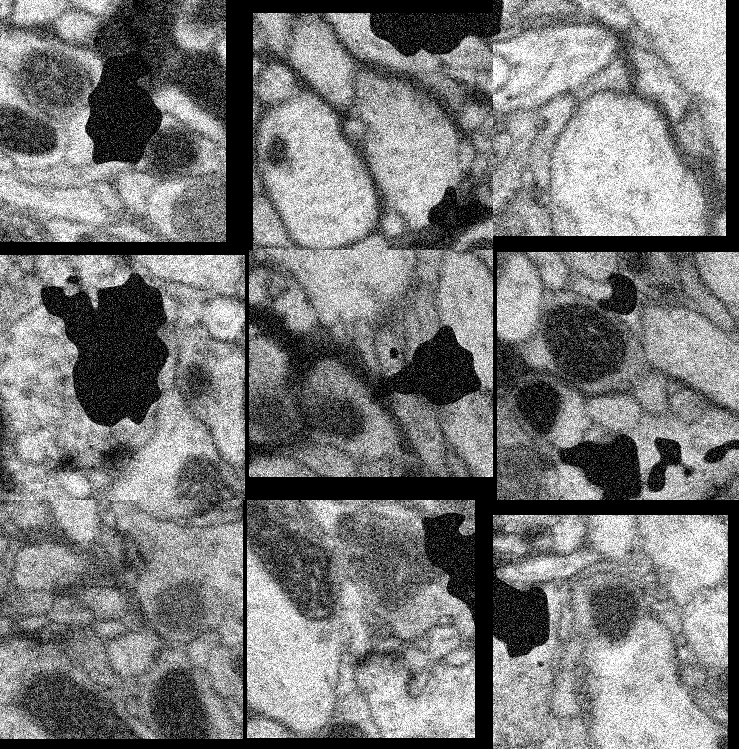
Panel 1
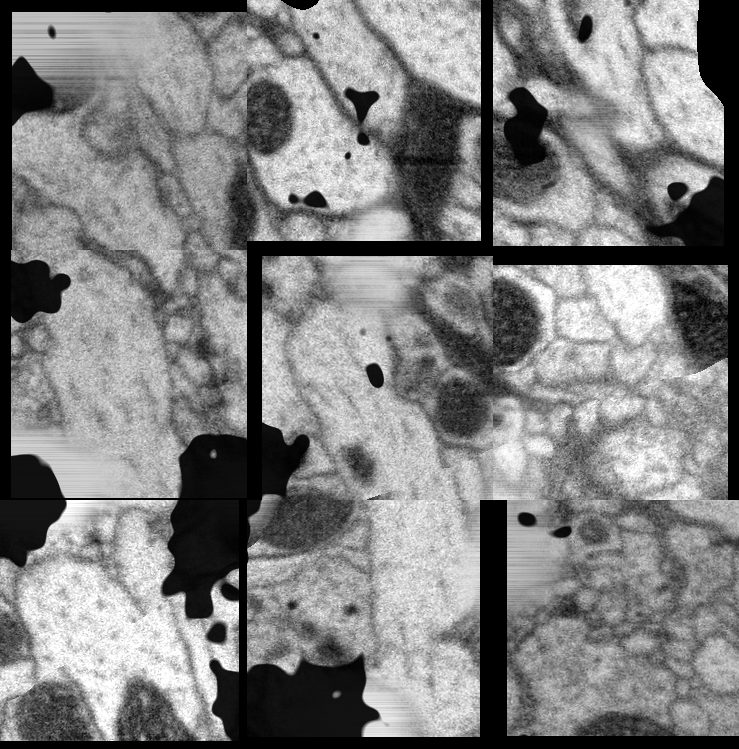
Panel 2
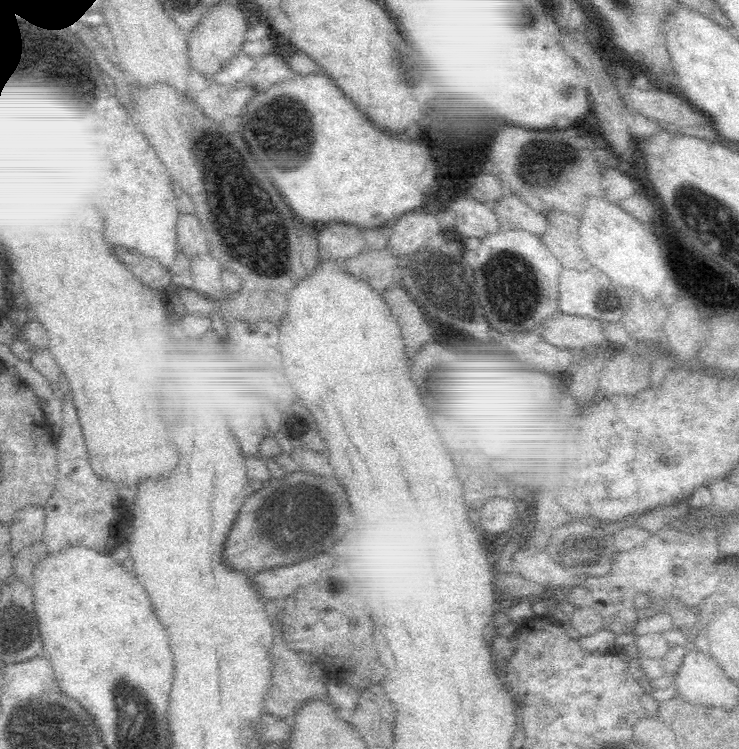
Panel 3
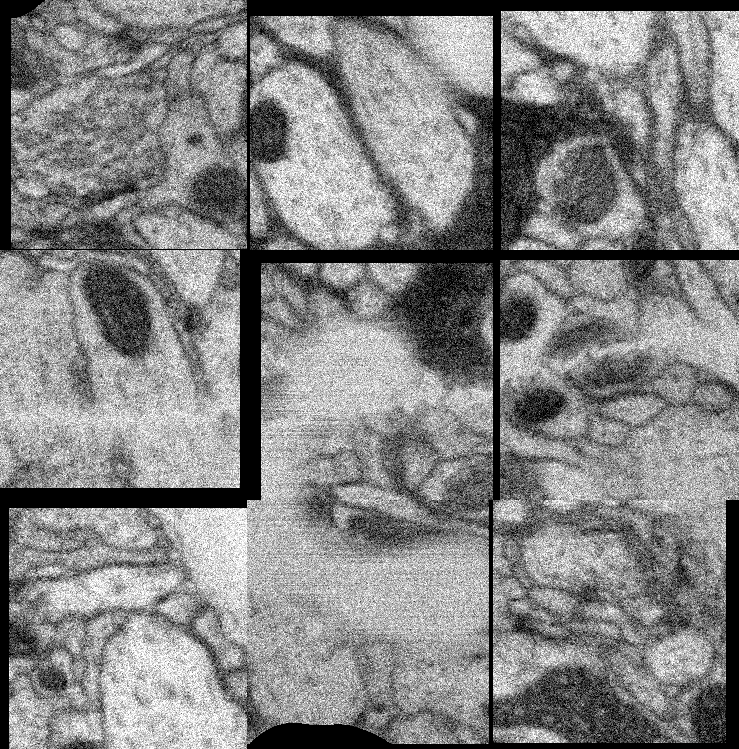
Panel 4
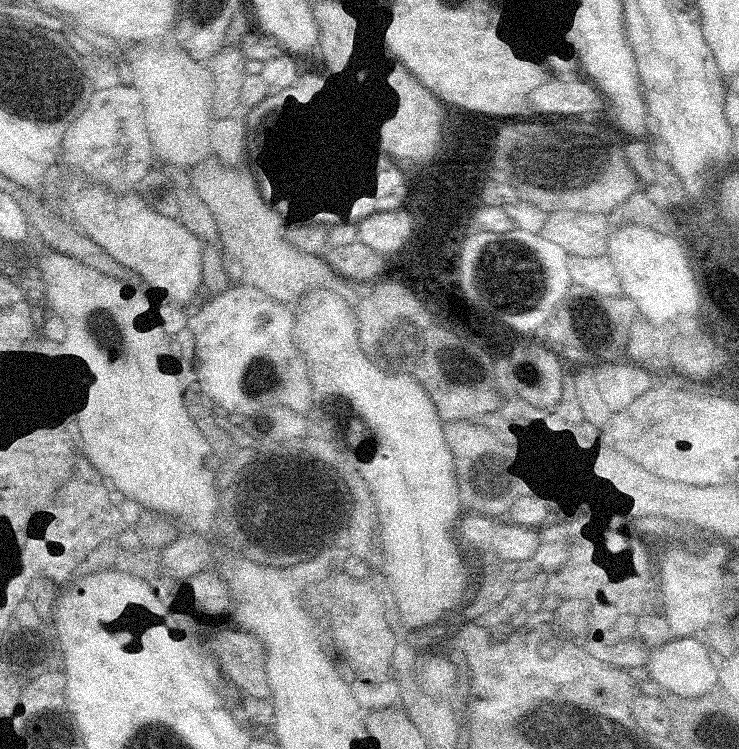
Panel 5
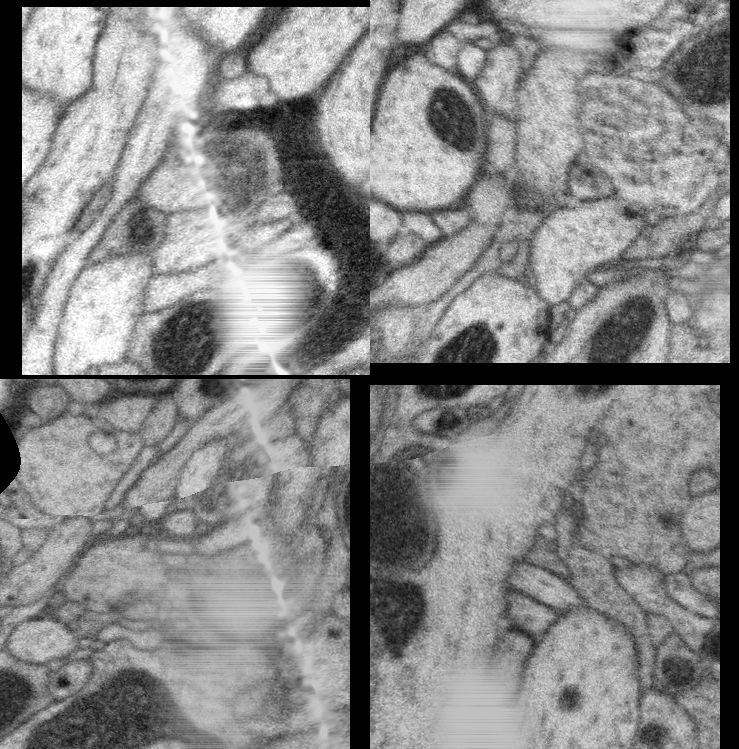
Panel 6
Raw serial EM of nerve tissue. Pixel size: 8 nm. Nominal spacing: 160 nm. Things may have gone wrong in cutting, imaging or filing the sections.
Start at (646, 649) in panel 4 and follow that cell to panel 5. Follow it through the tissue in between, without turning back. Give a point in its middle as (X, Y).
(686, 668)

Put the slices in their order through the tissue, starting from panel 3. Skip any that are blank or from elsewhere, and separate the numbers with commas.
3, 2, 5, 6, 4, 1

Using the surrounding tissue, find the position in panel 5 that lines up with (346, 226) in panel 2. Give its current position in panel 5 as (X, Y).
(361, 226)

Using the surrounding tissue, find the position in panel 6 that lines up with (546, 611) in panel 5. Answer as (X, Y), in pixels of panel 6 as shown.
(151, 612)

